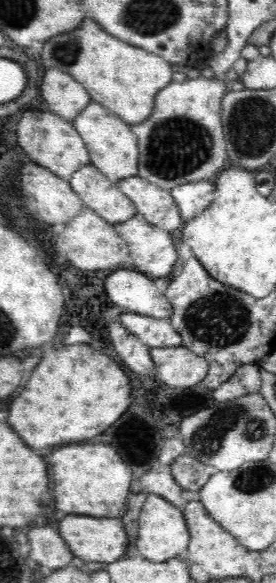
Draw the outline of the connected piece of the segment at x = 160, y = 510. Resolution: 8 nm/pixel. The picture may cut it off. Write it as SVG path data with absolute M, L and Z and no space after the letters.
M148 495L138 517L138 537L135 541L137 553L144 559L160 564L170 558L183 557L188 542L190 542L190 535L181 510L161 496Z

